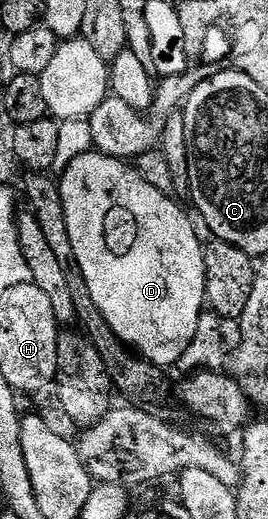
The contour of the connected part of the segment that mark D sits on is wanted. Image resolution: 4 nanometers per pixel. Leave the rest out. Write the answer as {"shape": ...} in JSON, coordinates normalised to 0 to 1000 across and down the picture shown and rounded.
{"shape":[[[362,287],[284,303],[284,310],[254,316],[228,337],[216,360],[235,380],[257,462],[388,618],[455,663],[578,705],[623,711],[646,699],[649,705],[675,701],[701,665],[716,665],[743,642],[772,590],[769,486],[757,462],[739,462],[724,447],[720,426],[660,399],[668,393],[623,370],[567,364],[567,356],[552,356],[481,312],[388,299]]]}

